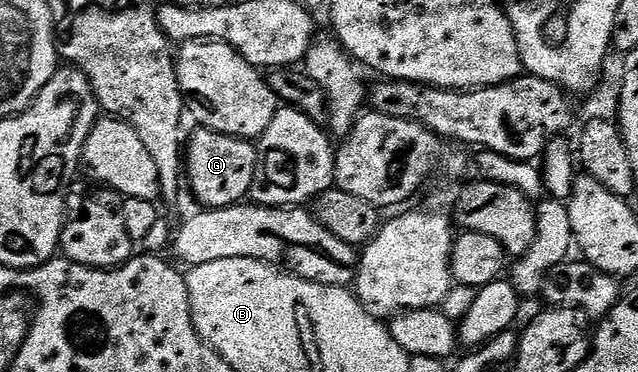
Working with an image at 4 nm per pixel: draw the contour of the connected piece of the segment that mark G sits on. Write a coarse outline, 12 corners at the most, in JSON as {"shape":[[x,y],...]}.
{"shape":[[196,129],[185,146],[203,208],[242,203],[255,185],[254,141]]}

